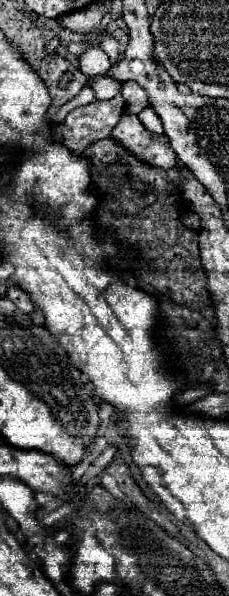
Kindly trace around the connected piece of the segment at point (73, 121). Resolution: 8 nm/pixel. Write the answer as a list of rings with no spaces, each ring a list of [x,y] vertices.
[[[118,94],[107,102],[91,102],[69,112],[61,128],[65,146],[81,154],[89,144],[111,136],[125,109],[125,102]]]

